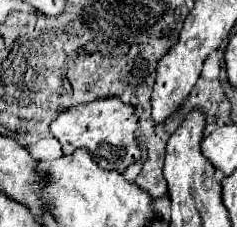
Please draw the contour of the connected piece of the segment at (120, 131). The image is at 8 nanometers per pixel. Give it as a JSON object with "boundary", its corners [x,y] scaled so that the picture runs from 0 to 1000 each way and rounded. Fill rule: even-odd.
{"boundary":[[[494,427],[401,436],[384,454],[350,454],[300,471],[291,489],[249,498],[249,515],[215,542],[215,586],[266,639],[266,674],[300,683],[325,656],[359,656],[384,674],[392,709],[435,744],[485,744],[519,762],[544,727],[586,709],[595,656],[570,621],[578,568],[578,507],[561,463],[527,463]]]}

